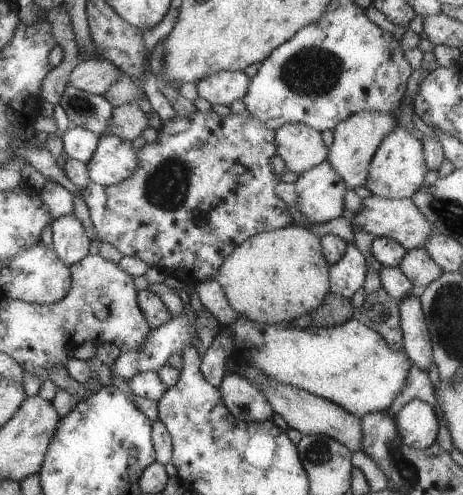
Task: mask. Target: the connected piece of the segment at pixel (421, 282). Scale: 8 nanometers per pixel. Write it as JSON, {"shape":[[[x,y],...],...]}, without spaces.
{"shape":[[[424,249],[407,250],[398,267],[419,292],[444,272]]]}

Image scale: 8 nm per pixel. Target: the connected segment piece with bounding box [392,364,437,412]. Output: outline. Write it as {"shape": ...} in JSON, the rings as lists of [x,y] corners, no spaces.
{"shape":[[[412,364],[412,368],[408,370],[406,386],[402,388],[402,392],[398,394],[396,401],[392,403],[392,410],[395,412],[400,411],[402,406],[412,399],[425,401],[432,408],[437,404],[434,385],[429,378],[429,373],[425,370],[420,370],[420,368],[414,366],[414,364]]]}

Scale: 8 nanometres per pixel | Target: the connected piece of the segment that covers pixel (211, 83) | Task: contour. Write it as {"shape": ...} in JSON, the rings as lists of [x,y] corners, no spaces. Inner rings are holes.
{"shape":[[[226,71],[210,74],[196,83],[200,97],[207,100],[212,106],[223,104],[230,107],[234,100],[246,96],[250,78],[244,71]]]}

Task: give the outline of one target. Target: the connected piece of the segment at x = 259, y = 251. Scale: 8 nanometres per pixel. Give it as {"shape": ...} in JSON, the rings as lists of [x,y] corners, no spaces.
{"shape":[[[292,224],[246,238],[226,256],[223,266],[218,268],[214,280],[220,284],[228,304],[240,316],[260,324],[280,324],[301,319],[320,308],[330,290],[328,270],[330,265],[322,252],[321,237],[308,228]]]}

